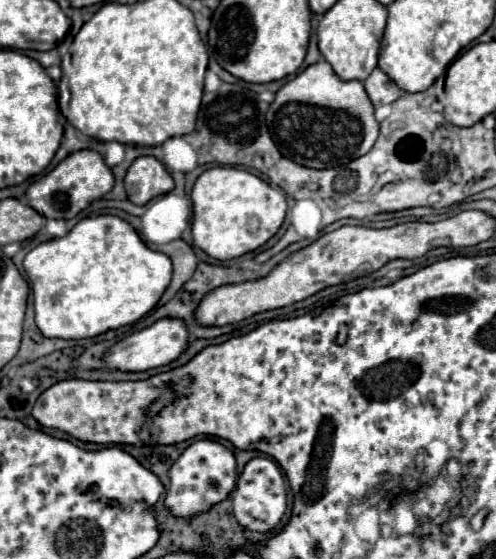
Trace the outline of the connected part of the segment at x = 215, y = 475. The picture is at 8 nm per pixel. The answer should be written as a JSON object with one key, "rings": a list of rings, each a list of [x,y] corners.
{"rings":[[[197,440],[169,468],[169,494],[165,498],[165,506],[177,518],[193,518],[225,500],[229,492],[235,488],[235,484],[237,484],[235,456],[219,442]]]}

